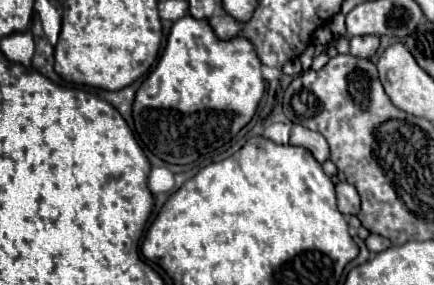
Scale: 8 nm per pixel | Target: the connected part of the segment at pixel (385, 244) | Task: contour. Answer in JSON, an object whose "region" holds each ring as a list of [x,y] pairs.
{"region":[[[370,234],[366,238],[366,248],[372,252],[372,254],[378,254],[382,250],[388,250],[392,246],[392,242],[388,238],[382,238],[382,236],[376,236],[376,234]]]}

